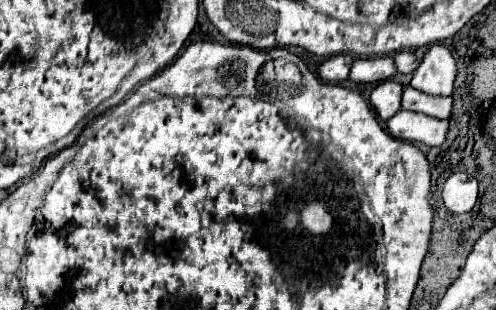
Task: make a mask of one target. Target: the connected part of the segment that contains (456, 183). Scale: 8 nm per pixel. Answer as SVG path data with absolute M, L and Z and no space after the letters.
M454 172L442 188L442 200L454 214L470 212L478 200L478 182L466 172Z

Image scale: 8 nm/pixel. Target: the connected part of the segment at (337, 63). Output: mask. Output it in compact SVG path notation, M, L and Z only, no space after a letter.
M348 54L332 56L320 64L318 76L324 82L342 82L350 74L350 64L352 64L352 56L348 56Z

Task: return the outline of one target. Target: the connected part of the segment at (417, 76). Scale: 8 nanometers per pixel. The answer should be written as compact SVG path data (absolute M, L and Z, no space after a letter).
M432 46L414 72L412 86L430 96L450 96L456 78L456 62L444 46Z

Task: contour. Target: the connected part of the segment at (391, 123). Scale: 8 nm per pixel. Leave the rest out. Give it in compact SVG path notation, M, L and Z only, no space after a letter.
M398 110L388 122L388 132L406 142L420 142L426 146L440 146L448 132L448 120L430 118L426 114Z

